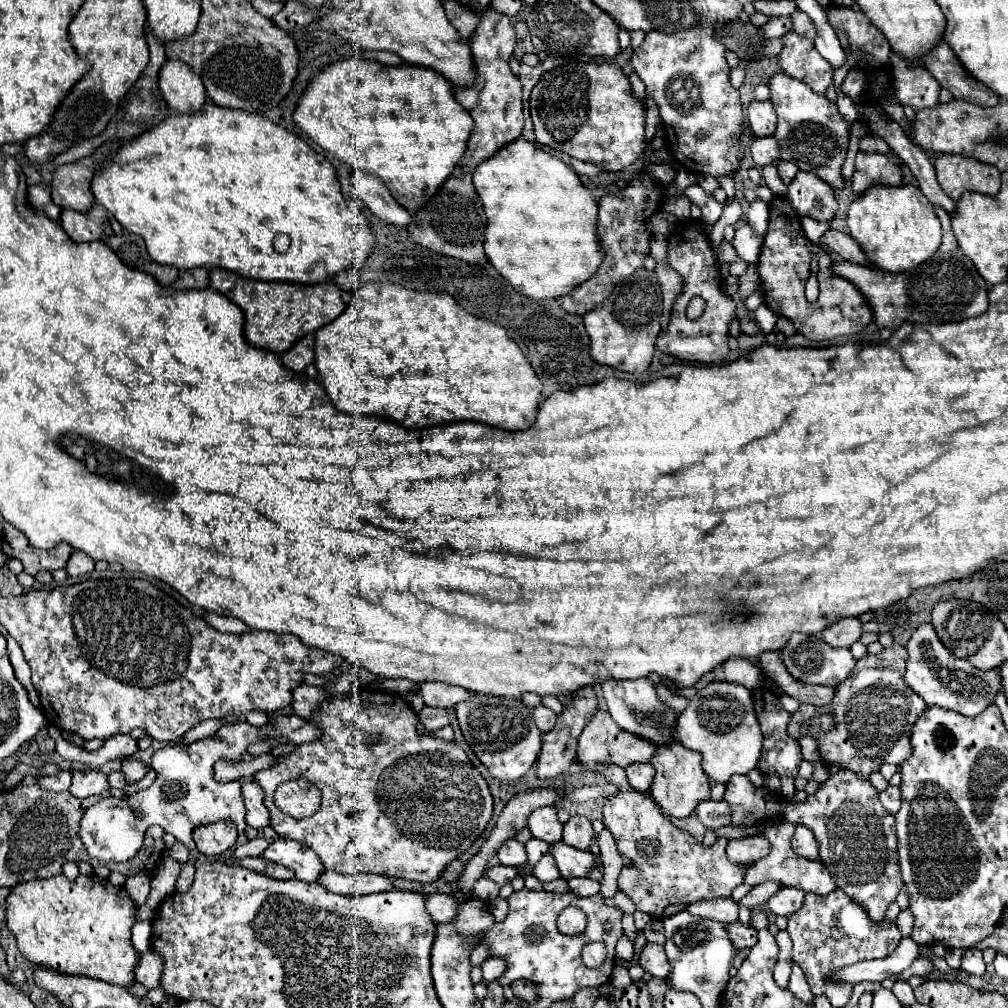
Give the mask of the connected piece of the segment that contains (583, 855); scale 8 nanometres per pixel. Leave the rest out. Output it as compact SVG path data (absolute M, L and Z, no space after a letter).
M553 843L549 853L555 857L557 867L561 871L561 877L587 877L593 869L601 869L601 857L595 857L591 851L579 851L575 847L569 847L565 843Z

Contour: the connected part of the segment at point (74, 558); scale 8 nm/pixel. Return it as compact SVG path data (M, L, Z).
M73 551L65 569L73 577L75 575L85 575L85 573L89 573L89 571L95 569L95 561L89 555L85 555L83 551Z

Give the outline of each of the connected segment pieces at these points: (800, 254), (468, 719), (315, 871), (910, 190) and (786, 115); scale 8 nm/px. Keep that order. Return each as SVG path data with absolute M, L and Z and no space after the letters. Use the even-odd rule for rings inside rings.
M777 197L771 203L769 231L765 233L765 241L757 263L761 291L771 311L791 319L795 329L811 341L831 341L835 337L857 335L873 319L873 313L865 297L849 281L831 275L829 265L831 265L831 257L825 251L817 255L817 245L803 235L799 215L791 209L789 201L785 197ZM813 257L819 259L819 273L817 273L819 299L815 303L809 303L803 297L803 287L809 277L809 265Z
M477 695L457 707L457 719L469 747L499 781L515 781L517 771L529 771L541 751L541 731L531 719L531 709L513 697Z
M275 839L263 853L263 857L271 863L289 867L295 871L295 877L305 881L305 883L313 883L317 881L317 877L323 871L323 865L319 861L319 857L305 847L305 843L293 841L293 839Z
M913 185L869 187L851 203L847 211L847 227L869 263L889 273L903 273L925 263L935 255L941 243L941 223L933 213L933 205Z
M775 73L767 85L771 89L769 101L777 113L775 139L781 151L777 163L795 163L799 169L819 175L831 187L843 189L845 181L841 177L841 165L847 155L849 133L847 123L837 111L837 105L831 103L825 95L811 91L803 81L795 81L785 73Z

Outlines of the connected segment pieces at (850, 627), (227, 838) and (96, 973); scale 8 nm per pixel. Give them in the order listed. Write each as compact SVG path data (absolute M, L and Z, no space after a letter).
M847 617L831 623L821 631L821 639L831 647L849 647L861 637L861 621L857 617Z
M231 821L209 825L209 855L221 855L237 841L237 829Z
M63 873L61 875L55 875L55 879L37 879L37 881L31 881L31 883L19 883L11 889L9 897L7 897L7 929L15 935L17 939L17 947L19 951L33 963L37 965L45 965L45 967L51 967L55 971L61 971L65 975L85 975L85 977L93 977L93 979L101 979L101 981L107 981L107 983L113 983L113 985L129 985L133 983L133 969L135 965L139 963L139 957L131 945L131 927L135 923L135 913L137 913L137 907L131 903L127 891L123 887L113 887L109 881L101 879L101 877L85 877L85 875L79 875L75 881L69 881Z

